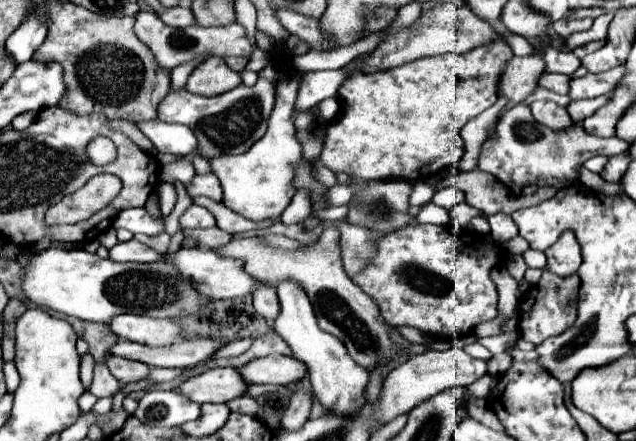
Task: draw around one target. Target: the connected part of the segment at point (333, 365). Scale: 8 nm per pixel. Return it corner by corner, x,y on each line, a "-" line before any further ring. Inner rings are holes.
283,281
281,285
277,285
277,295
281,301
281,313
273,321
273,329
287,341
287,345
293,349
293,355
307,365
313,395
325,411
337,413
337,417
355,417
357,409
365,405
363,393
369,381
369,371
349,357
345,345
341,345
337,337
319,329
315,313
311,309
311,301
309,297
305,297
301,285
293,285
293,281

